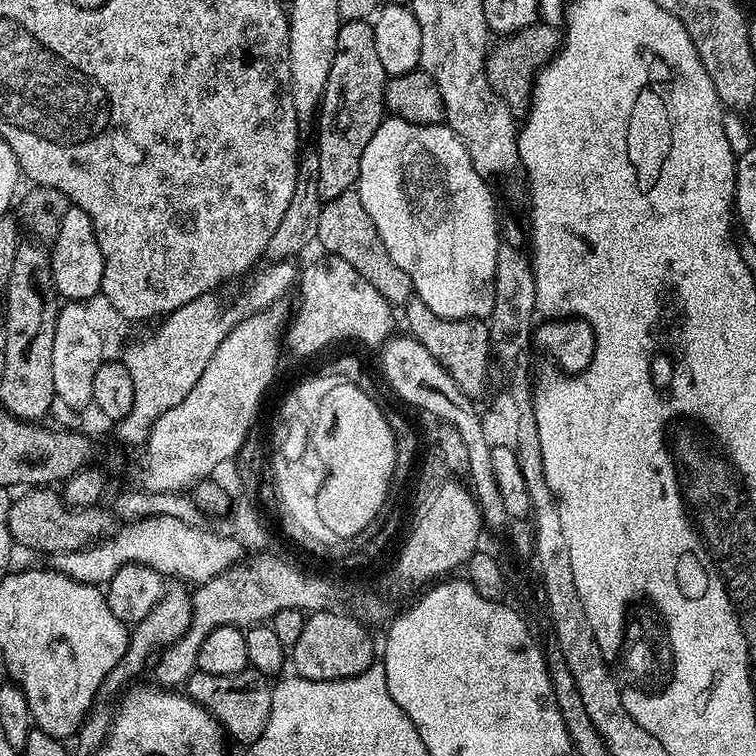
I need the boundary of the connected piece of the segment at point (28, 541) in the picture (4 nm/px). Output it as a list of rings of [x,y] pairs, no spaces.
[[[36,486],[13,501],[8,511],[8,529],[15,545],[44,552],[46,556],[87,548],[89,544],[109,535],[114,528],[114,516],[103,506],[78,508],[66,506],[61,495],[51,487]]]

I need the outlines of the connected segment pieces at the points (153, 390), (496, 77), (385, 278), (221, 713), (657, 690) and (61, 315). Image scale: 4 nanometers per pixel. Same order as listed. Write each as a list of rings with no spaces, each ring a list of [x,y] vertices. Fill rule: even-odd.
[[[292,260],[265,263],[251,277],[252,285],[245,290],[240,304],[219,308],[216,305],[217,293],[207,292],[205,296],[194,298],[194,302],[168,313],[159,321],[160,328],[154,329],[149,336],[125,346],[122,363],[126,370],[130,370],[130,378],[134,378],[136,440],[142,446],[148,442],[148,429],[153,422],[162,418],[166,410],[174,410],[174,406],[178,406],[182,398],[194,390],[194,382],[202,378],[202,370],[206,370],[210,358],[214,358],[214,350],[218,350],[226,334],[230,334],[230,330],[244,317],[279,303],[291,286],[293,289],[298,280],[298,268],[294,265]]]
[[[537,22],[520,32],[505,35],[491,45],[488,59],[484,62],[484,73],[498,98],[506,102],[513,116],[523,118],[528,115],[528,105],[532,103],[532,86],[536,76],[560,51],[562,32],[555,24]]]
[[[359,191],[343,192],[338,198],[327,201],[322,207],[322,218],[318,222],[318,244],[329,256],[342,258],[342,262],[350,262],[382,298],[393,306],[403,306],[413,299],[412,279],[406,270],[398,270],[394,258],[386,254],[386,246],[382,246],[382,238],[370,218],[366,214],[366,206],[362,206]]]
[[[246,667],[238,674],[206,674],[199,670],[192,673],[186,685],[186,695],[196,704],[208,709],[229,737],[232,736],[241,746],[258,742],[266,722],[270,722],[272,709],[272,684],[269,677],[258,670]]]
[[[640,592],[640,596],[632,596],[632,600],[624,604],[620,644],[616,644],[612,656],[602,652],[602,663],[608,671],[611,686],[616,689],[617,700],[623,704],[628,692],[636,692],[636,696],[664,696],[664,692],[676,684],[676,644],[670,642],[668,616],[648,592]]]
[[[67,301],[63,303],[56,315],[54,347],[51,351],[51,361],[53,363],[53,377],[56,397],[63,400],[67,406],[76,409],[79,412],[85,411],[85,407],[92,404],[94,377],[98,372],[98,366],[103,364],[106,356],[104,356],[105,337],[90,325],[86,319],[86,310],[84,304],[79,301]]]

